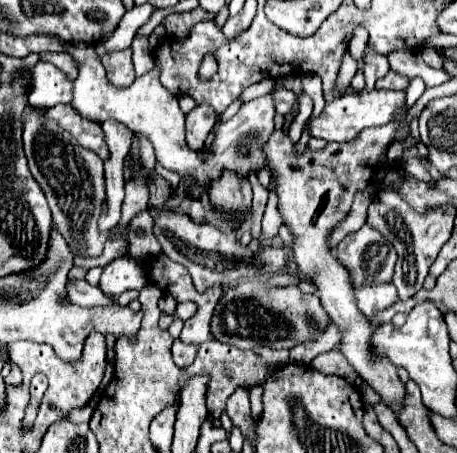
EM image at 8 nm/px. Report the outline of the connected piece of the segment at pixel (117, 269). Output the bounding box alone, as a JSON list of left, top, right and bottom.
[100,256,148,296]

